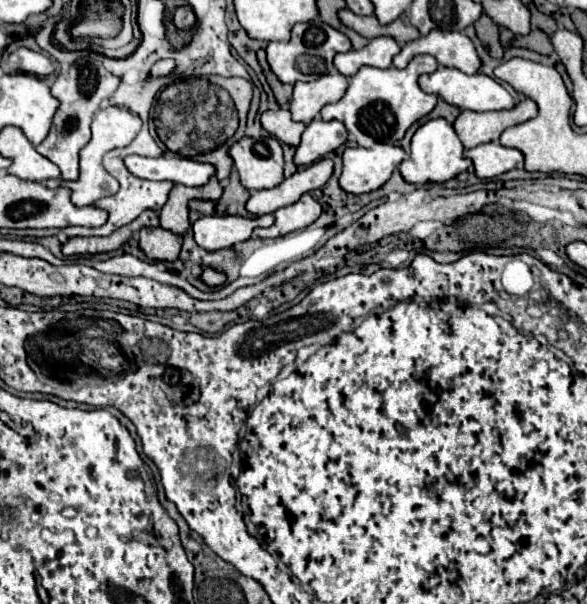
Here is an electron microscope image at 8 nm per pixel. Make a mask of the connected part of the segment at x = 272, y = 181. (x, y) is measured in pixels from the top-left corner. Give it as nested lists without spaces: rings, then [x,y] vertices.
[[[243,136],[229,148],[229,156],[247,190],[275,188],[283,180],[283,148],[273,136],[261,140]]]

